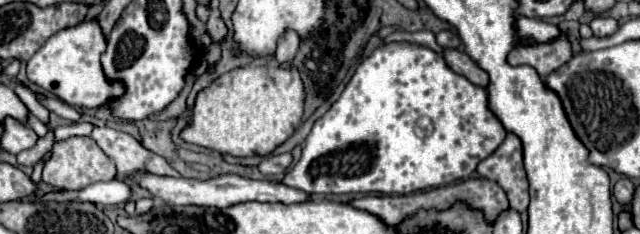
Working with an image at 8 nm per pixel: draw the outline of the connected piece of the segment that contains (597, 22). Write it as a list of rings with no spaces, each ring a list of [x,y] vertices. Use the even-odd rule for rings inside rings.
[[[594,17],[590,23],[596,37],[608,37],[618,31],[618,21],[612,17]]]

